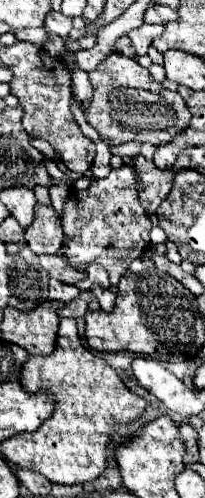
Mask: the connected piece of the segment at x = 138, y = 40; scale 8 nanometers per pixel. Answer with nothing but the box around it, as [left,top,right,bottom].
[126,24,164,56]

